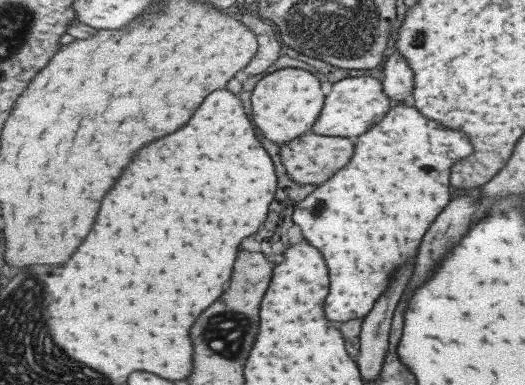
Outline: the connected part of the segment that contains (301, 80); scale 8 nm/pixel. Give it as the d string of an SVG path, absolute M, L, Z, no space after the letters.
M282 68L264 77L257 82L251 95L252 114L256 126L268 136L268 140L276 144L288 144L294 138L310 131L316 120L322 114L326 94L322 92L320 80L300 68Z

